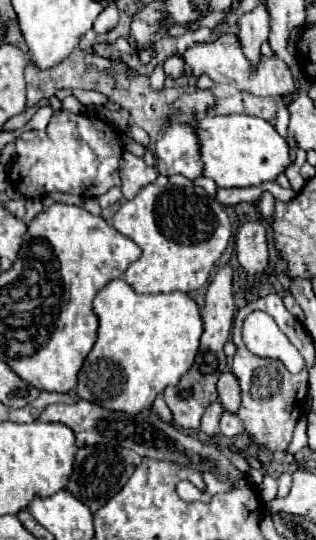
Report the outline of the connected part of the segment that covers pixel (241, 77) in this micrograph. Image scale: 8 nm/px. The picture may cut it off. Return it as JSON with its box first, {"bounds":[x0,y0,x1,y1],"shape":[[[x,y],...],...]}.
{"bounds":[184,34,294,97],"shape":[[[220,34],[220,38],[214,42],[202,42],[190,46],[184,52],[184,62],[190,68],[192,76],[200,78],[202,74],[206,74],[217,83],[218,86],[214,87],[213,92],[218,97],[228,97],[236,92],[250,92],[256,96],[284,96],[294,90],[294,80],[288,66],[282,60],[276,60],[274,56],[270,58],[262,56],[260,68],[256,68],[256,72],[248,72],[248,60],[242,54],[238,36],[234,34]]]}

